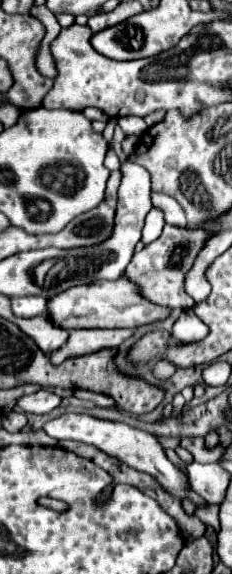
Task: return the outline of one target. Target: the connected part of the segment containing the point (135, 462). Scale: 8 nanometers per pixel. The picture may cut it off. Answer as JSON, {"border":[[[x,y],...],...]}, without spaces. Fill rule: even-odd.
{"border":[[[65,413],[57,419],[51,419],[49,423],[45,423],[45,433],[57,441],[65,441],[65,439],[71,439],[71,441],[81,441],[81,443],[87,443],[87,445],[95,445],[97,449],[109,453],[111,457],[117,457],[119,461],[125,461],[129,467],[137,469],[137,471],[143,471],[143,473],[149,473],[151,477],[155,477],[165,489],[169,489],[169,493],[177,495],[177,497],[189,497],[195,501],[195,505],[201,505],[201,497],[197,497],[197,493],[193,493],[189,489],[189,483],[187,483],[187,477],[167,459],[163,447],[159,445],[157,437],[147,433],[147,431],[141,431],[141,429],[135,429],[127,423],[117,423],[117,421],[105,421],[105,419],[97,419],[93,415],[85,415],[85,413]]]}

